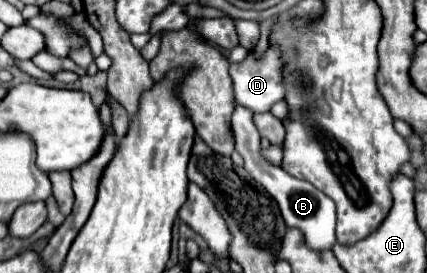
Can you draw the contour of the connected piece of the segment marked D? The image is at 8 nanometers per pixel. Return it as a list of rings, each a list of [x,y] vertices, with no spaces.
[[[269,46],[261,60],[249,54],[243,62],[231,64],[229,74],[233,78],[235,100],[247,106],[251,112],[269,112],[269,108],[283,100],[281,86],[281,62],[277,46]]]

